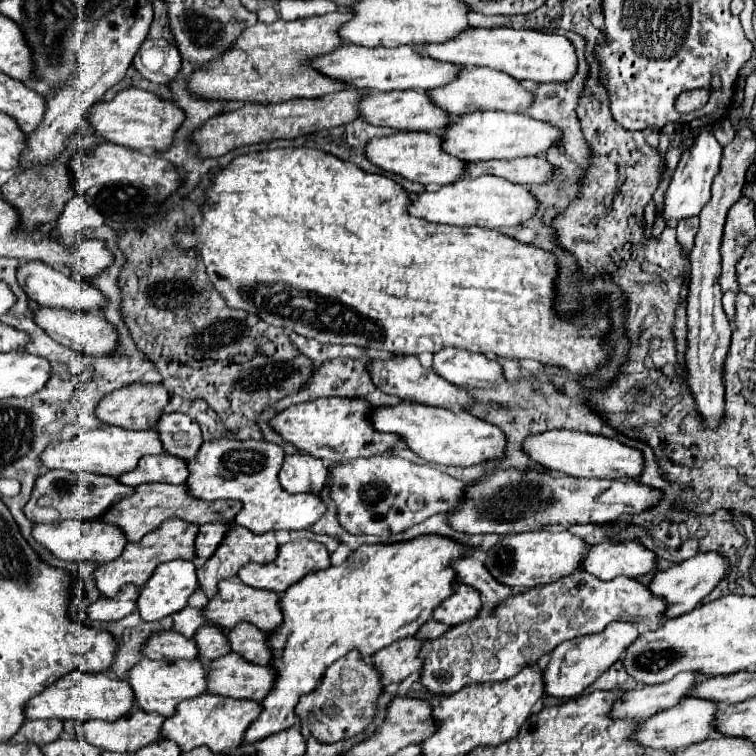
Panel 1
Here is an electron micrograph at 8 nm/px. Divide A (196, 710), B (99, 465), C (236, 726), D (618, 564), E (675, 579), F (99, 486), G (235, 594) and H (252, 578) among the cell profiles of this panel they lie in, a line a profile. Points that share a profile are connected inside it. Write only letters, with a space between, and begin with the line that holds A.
A C
B
D
E
F
G
H

